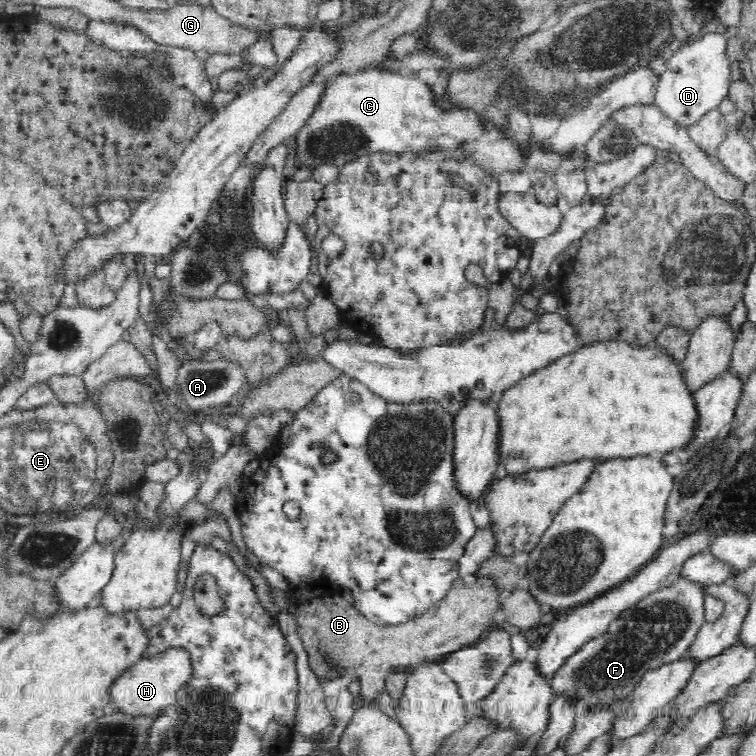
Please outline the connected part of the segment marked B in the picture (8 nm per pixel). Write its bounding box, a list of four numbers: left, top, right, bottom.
[296,576,502,703]

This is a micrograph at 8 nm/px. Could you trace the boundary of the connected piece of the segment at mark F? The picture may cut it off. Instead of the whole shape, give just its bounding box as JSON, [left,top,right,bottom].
[552,577,706,710]

